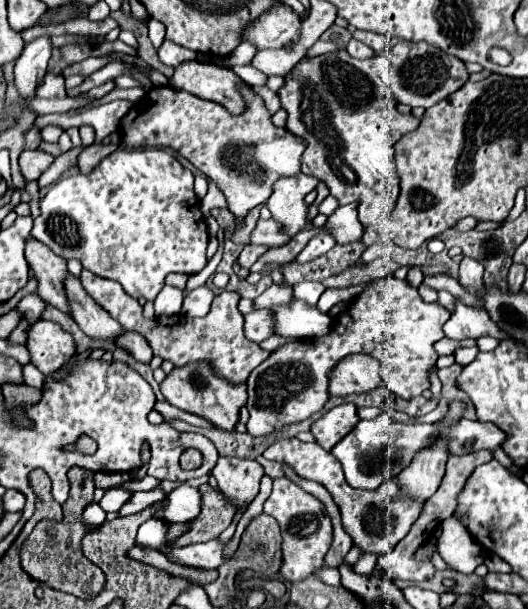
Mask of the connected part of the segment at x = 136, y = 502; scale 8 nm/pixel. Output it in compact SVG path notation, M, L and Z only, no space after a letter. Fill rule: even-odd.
M154 488L154 490L150 490L150 492L132 492L132 496L128 498L128 502L126 502L118 512L120 512L120 516L136 514L136 512L144 510L146 506L158 502L158 500L164 498L164 496L166 496L166 494L164 494L162 490L158 490L158 488Z

